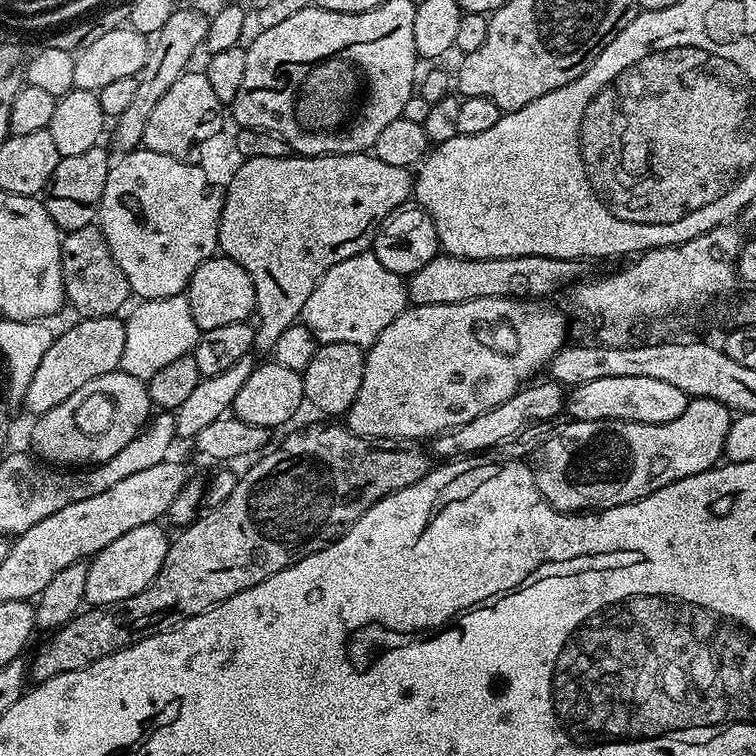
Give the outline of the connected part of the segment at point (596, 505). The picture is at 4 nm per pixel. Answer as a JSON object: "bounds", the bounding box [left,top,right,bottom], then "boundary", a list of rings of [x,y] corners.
{"bounds":[530,399,733,514],"boundary":[[[689,399],[686,410],[678,418],[658,425],[646,425],[630,421],[582,421],[573,419],[560,433],[549,435],[547,440],[534,450],[530,457],[532,477],[543,494],[544,501],[560,512],[583,514],[601,508],[613,508],[670,486],[682,478],[702,474],[717,467],[724,456],[724,439],[730,430],[733,413],[726,406],[713,400]]]}

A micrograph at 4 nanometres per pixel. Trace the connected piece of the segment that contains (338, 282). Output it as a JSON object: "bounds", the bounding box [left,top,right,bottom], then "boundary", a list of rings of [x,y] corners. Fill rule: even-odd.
{"bounds":[302,250,409,349],"boundary":[[[371,250],[359,252],[346,262],[338,262],[314,286],[314,294],[306,298],[302,322],[316,335],[320,344],[350,342],[367,349],[409,307],[408,289],[398,274],[386,270]]]}

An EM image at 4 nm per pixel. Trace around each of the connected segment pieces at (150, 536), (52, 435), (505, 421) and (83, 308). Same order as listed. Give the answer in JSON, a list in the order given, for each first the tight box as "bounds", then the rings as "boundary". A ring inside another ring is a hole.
[{"bounds":[85,523,170,606],"boundary":[[[159,523],[137,526],[122,534],[122,538],[114,538],[110,546],[96,553],[87,561],[85,601],[92,606],[117,604],[142,590],[162,570],[162,562],[166,562],[166,554],[170,536],[160,529]]]},{"bounds":[31,370,153,466],"boundary":[[[119,370],[102,374],[102,378],[94,378],[94,382],[86,382],[86,386],[74,390],[66,402],[58,402],[54,410],[35,417],[31,451],[53,466],[105,464],[141,432],[153,412],[145,381]]]},{"bounds":[430,378,566,462],"boundary":[[[551,378],[541,379],[539,382],[529,383],[520,391],[513,394],[509,400],[494,406],[494,410],[486,410],[486,414],[478,414],[470,422],[454,429],[443,432],[435,437],[430,444],[430,452],[437,461],[450,462],[455,458],[472,458],[475,452],[484,452],[487,448],[496,448],[499,444],[507,445],[516,439],[529,424],[533,422],[552,422],[556,415],[565,411],[566,388],[557,384]]]},{"bounds":[60,223,130,318],"boundary":[[[95,223],[69,232],[61,239],[60,261],[64,295],[67,303],[78,312],[80,317],[102,318],[117,315],[121,311],[119,308],[130,300],[126,274],[122,274],[122,266],[114,262],[114,254],[110,254],[110,246],[102,230]]]}]

